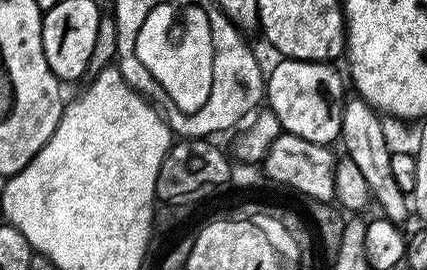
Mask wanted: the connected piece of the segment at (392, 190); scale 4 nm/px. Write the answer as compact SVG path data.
M359 95L349 96L342 111L339 144L344 145L343 152L350 159L354 159L358 171L362 171L371 198L375 204L376 201L380 204L379 212L389 221L404 223L404 220L410 217L410 201L394 180L394 171L390 168L394 149L393 146L388 146L388 137L384 134L384 125L380 121L383 121L381 114L371 105L367 105Z

